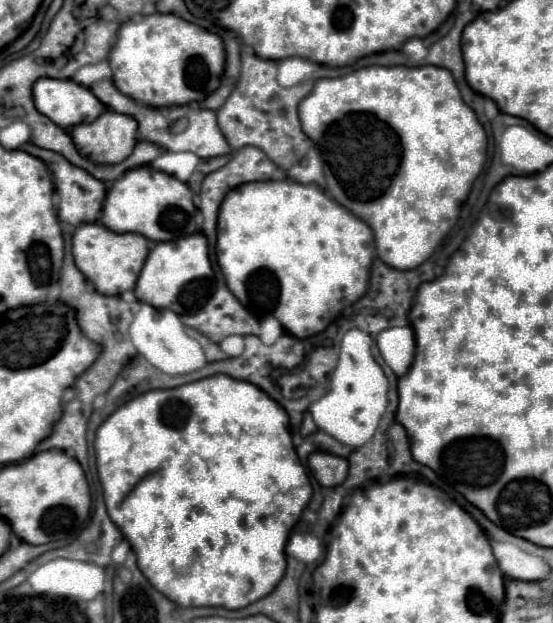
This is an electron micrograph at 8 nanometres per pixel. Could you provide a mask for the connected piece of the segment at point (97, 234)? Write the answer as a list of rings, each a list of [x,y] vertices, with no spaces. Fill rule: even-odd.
[[[81,224],[73,234],[75,266],[103,296],[119,296],[127,290],[133,290],[147,252],[147,238],[139,234],[115,234],[101,224]]]

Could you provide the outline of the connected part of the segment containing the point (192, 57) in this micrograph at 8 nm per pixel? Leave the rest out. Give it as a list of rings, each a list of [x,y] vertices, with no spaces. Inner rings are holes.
[[[151,14],[127,20],[109,54],[113,84],[121,94],[151,108],[171,108],[205,100],[217,86],[225,66],[223,42],[175,14]]]

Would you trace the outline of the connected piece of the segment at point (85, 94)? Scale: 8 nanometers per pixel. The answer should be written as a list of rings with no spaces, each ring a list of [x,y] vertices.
[[[39,78],[33,84],[35,108],[53,120],[59,128],[71,128],[81,122],[93,122],[105,112],[95,94],[73,80]]]

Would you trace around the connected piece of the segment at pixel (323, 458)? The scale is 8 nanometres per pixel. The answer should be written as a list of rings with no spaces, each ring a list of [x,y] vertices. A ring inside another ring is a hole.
[[[313,452],[309,456],[309,470],[313,472],[315,480],[325,488],[339,486],[347,476],[347,468],[347,460],[339,456],[331,456],[325,452]]]

